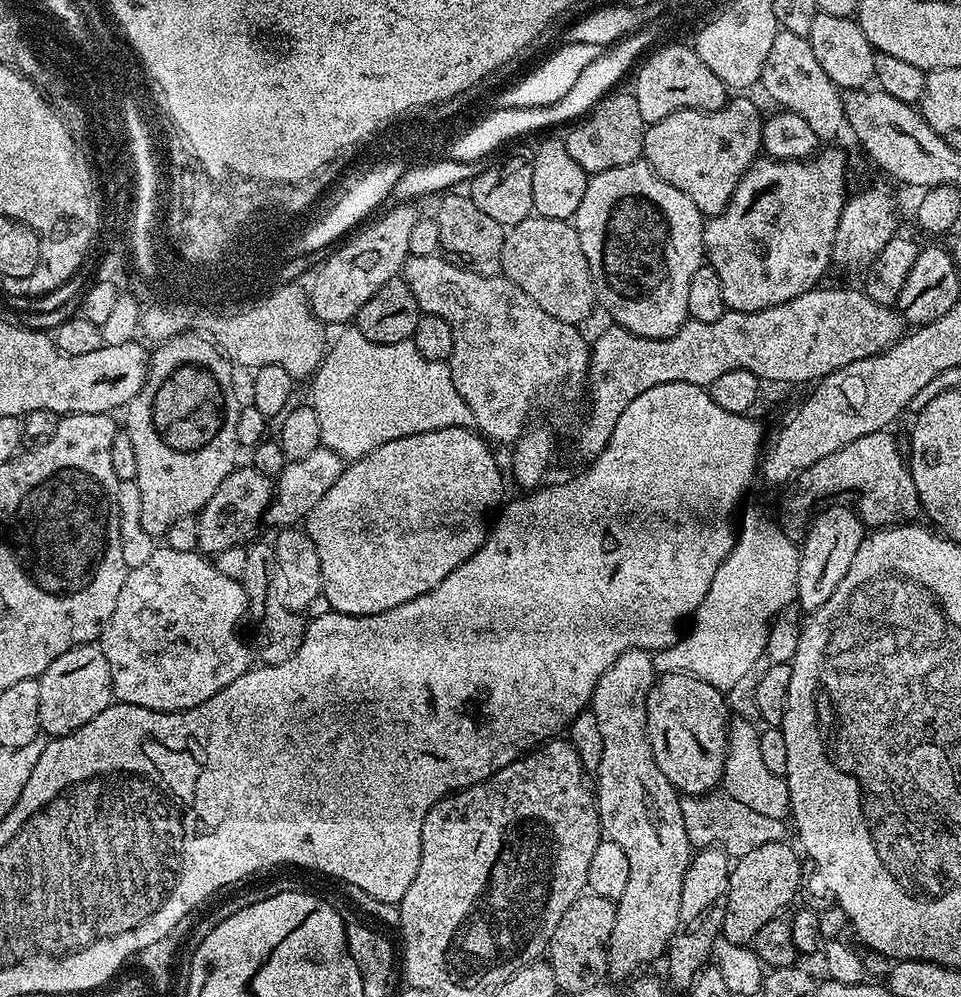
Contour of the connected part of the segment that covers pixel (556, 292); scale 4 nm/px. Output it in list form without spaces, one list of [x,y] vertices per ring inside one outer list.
[[[535,214],[526,217],[522,222],[511,225],[504,233],[502,242],[501,273],[514,286],[526,290],[546,314],[558,318],[567,324],[583,325],[583,320],[597,307],[596,288],[592,285],[592,275],[586,254],[582,254],[582,242],[578,242],[575,223],[558,218],[546,218]]]

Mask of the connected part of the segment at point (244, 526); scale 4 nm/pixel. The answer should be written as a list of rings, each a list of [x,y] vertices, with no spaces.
[[[238,466],[228,475],[226,482],[214,490],[210,502],[198,514],[198,549],[204,554],[219,554],[247,545],[259,528],[262,528],[264,513],[268,511],[274,491],[273,477],[251,466]]]

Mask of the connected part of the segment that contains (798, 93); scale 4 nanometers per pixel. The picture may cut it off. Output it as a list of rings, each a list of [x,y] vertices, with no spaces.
[[[777,31],[770,54],[766,54],[766,66],[762,66],[759,87],[772,100],[777,100],[779,107],[785,112],[798,114],[814,130],[817,141],[832,142],[840,131],[845,131],[844,100],[841,89],[830,82],[826,70],[822,70],[814,50],[810,50],[810,42],[806,36]]]

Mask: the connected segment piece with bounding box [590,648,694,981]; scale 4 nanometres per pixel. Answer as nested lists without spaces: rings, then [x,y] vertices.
[[[629,648],[626,654],[618,657],[614,666],[610,666],[610,670],[606,670],[606,674],[602,674],[602,678],[598,678],[590,705],[590,711],[594,718],[598,718],[598,727],[602,730],[602,762],[594,773],[600,831],[607,839],[618,842],[630,861],[630,882],[626,882],[622,898],[616,901],[614,934],[610,934],[608,943],[608,974],[613,981],[627,981],[635,977],[643,969],[640,968],[643,964],[652,964],[656,959],[659,961],[668,951],[668,943],[678,924],[683,879],[694,855],[682,820],[681,793],[668,781],[666,774],[658,770],[658,762],[654,762],[654,750],[650,750],[650,738],[646,734],[646,698],[658,679],[652,658],[653,653]]]

